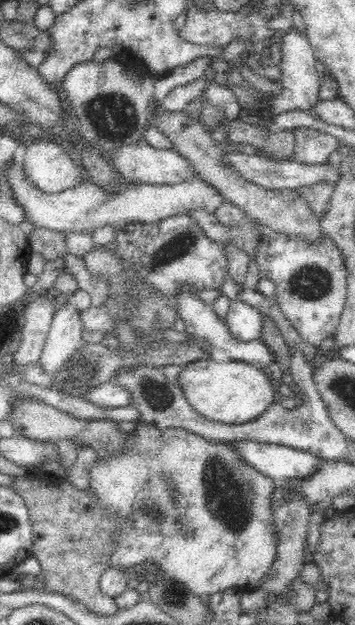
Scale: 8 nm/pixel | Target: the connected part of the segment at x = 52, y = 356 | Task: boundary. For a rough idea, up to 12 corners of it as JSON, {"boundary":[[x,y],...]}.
{"boundary":[[77,309],[52,318],[38,363],[50,379],[80,348]]}

